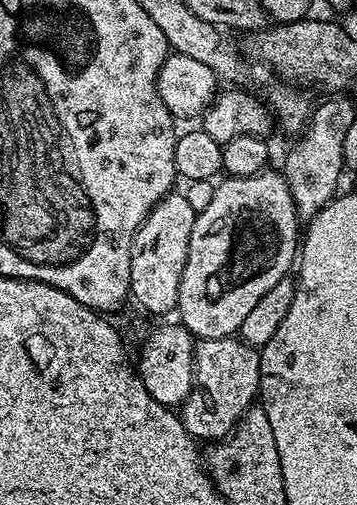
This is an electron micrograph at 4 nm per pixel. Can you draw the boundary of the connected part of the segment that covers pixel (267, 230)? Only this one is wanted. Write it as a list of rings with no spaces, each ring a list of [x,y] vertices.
[[[270,172],[219,180],[208,207],[194,218],[192,239],[188,239],[188,259],[184,263],[184,275],[180,275],[176,317],[196,339],[207,341],[235,336],[252,307],[295,268],[300,253],[300,218],[286,178],[281,172]]]

